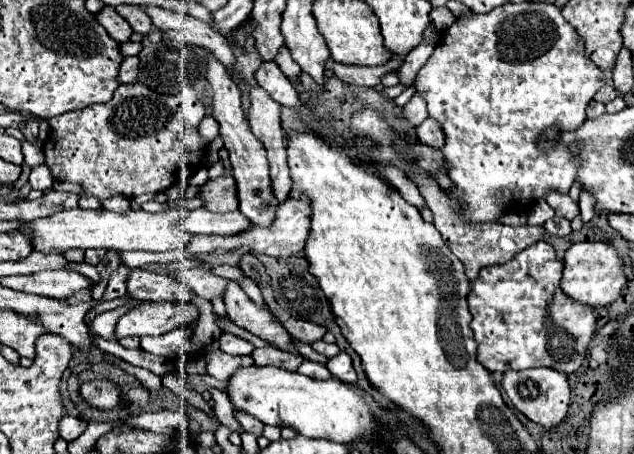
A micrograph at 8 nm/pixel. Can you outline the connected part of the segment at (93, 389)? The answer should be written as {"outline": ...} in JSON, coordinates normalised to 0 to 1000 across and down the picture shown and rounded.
{"outline":[[[153,830],[128,852],[128,874],[150,901],[169,905],[188,888],[188,852],[169,830]]]}

